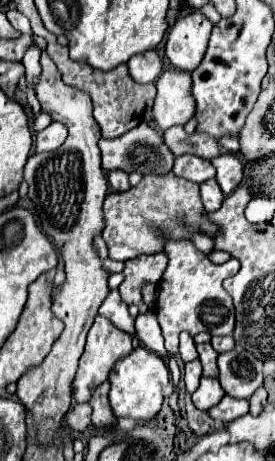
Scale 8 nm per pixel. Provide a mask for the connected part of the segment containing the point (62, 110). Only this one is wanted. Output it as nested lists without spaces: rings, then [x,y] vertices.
[[[40,50],[42,72],[34,82],[34,94],[46,114],[52,120],[62,122],[68,128],[66,142],[46,154],[34,154],[26,162],[24,180],[28,182],[28,198],[36,206],[36,214],[42,230],[50,236],[50,240],[58,246],[64,264],[66,264],[66,280],[62,286],[54,286],[52,294],[52,312],[64,322],[64,332],[54,342],[50,354],[44,358],[44,364],[28,370],[18,380],[18,400],[32,410],[38,422],[38,440],[48,444],[60,432],[62,416],[70,410],[72,404],[72,378],[78,368],[78,360],[84,352],[86,334],[98,314],[100,304],[108,296],[108,276],[110,272],[104,268],[102,258],[94,246],[94,238],[104,230],[104,198],[108,194],[106,172],[100,166],[100,148],[98,140],[102,138],[100,126],[92,116],[90,96],[74,86],[62,82],[62,74],[56,64],[48,56],[46,50]]]

